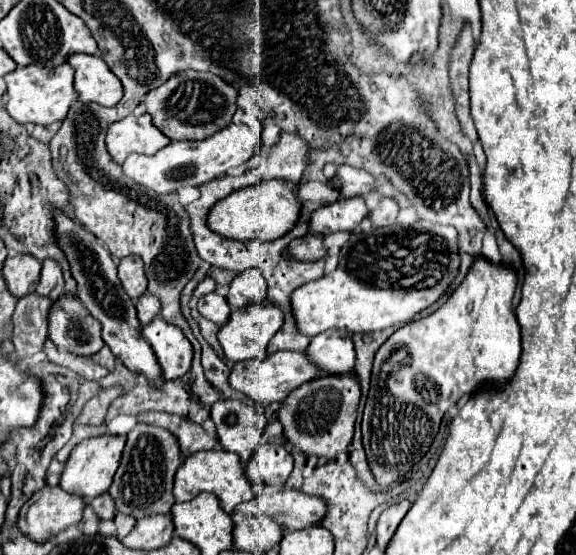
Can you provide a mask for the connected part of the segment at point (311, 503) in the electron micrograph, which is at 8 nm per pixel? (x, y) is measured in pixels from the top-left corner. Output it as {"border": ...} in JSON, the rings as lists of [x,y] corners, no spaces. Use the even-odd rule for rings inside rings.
{"border":[[[281,490],[273,496],[259,494],[253,500],[237,506],[235,514],[267,514],[281,522],[287,532],[303,530],[313,524],[319,524],[327,514],[327,504],[323,498],[309,496],[297,490]]]}

